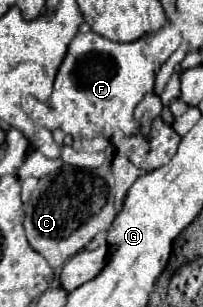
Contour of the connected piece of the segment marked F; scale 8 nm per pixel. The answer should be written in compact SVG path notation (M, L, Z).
M165 20L161 30L143 34L133 42L115 42L91 30L77 34L69 42L57 68L51 98L47 102L39 102L25 96L21 106L37 126L61 130L63 134L79 140L93 140L95 136L111 140L115 130L123 136L137 136L139 128L135 124L133 110L147 94L151 94L155 72L181 46L181 42L183 34L171 20Z

